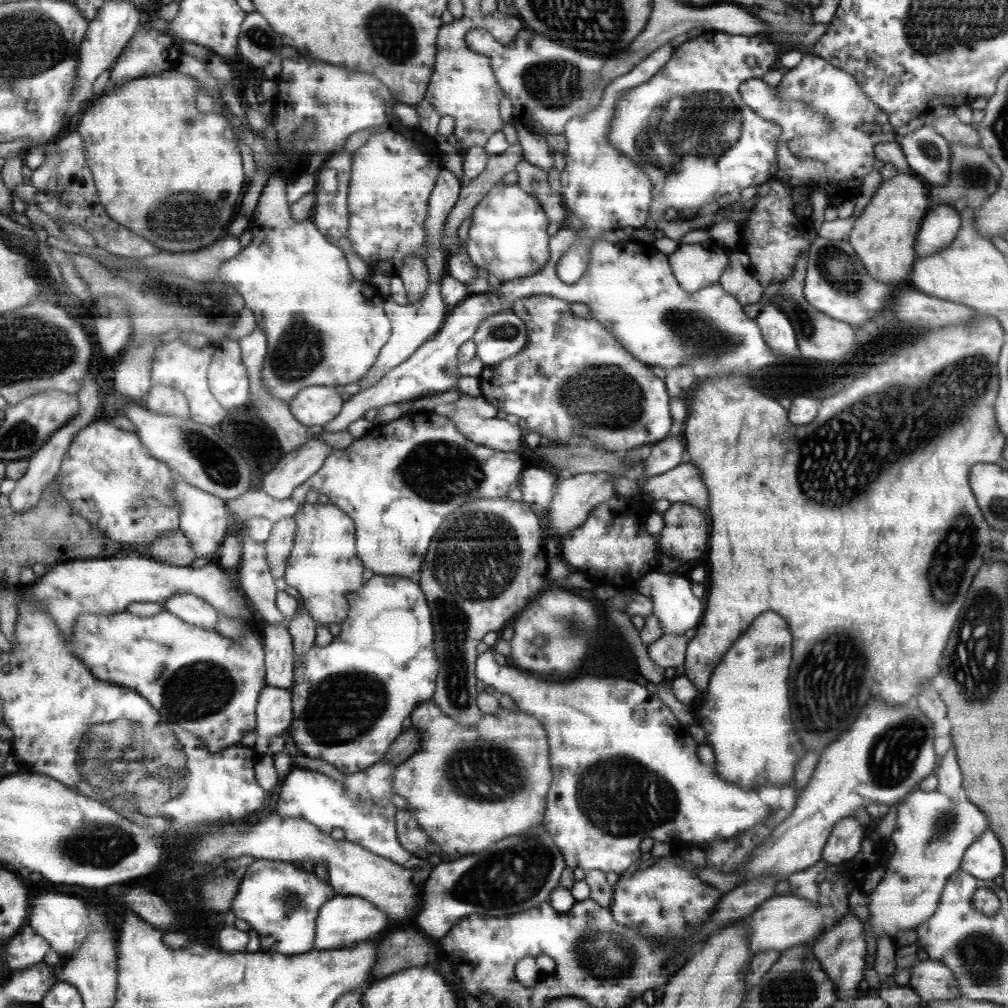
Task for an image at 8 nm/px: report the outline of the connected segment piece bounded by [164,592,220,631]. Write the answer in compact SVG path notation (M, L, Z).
M185 592L177 594L166 602L166 610L178 615L183 622L202 628L206 631L215 631L218 625L219 612L205 600Z

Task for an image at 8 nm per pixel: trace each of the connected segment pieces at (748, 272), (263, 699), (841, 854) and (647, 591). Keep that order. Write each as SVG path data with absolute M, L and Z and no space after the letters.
M737 248L727 250L727 258L728 266L719 278L723 290L735 295L745 305L763 303L764 286L760 283L749 255Z
M265 682L256 708L255 730L257 739L253 748L261 756L268 748L272 736L282 734L293 719L292 692L270 686Z
M854 817L844 818L832 829L831 837L823 850L822 860L832 865L841 865L844 861L851 861L862 850L867 832L868 828L860 825Z
M661 571L648 573L641 581L636 591L644 596L651 596L653 602L653 613L660 622L663 635L683 636L686 631L696 629L705 613L702 601L694 596L692 581L679 573L668 574Z

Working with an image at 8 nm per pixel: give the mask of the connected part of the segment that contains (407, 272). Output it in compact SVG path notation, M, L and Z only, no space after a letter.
M418 254L417 256L409 256L404 261L402 270L396 276L403 280L408 304L422 300L428 291L428 283L431 282L427 263L424 258L419 258Z

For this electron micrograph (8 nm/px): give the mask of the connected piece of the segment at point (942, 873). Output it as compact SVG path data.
M916 788L898 803L897 814L888 854L880 862L886 875L868 898L872 932L877 940L884 935L893 941L896 932L915 929L931 917L950 875L960 869L967 846L989 829L975 804L969 800L952 802L937 790L924 792Z

